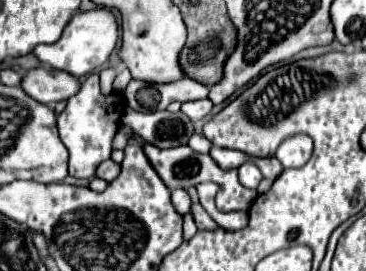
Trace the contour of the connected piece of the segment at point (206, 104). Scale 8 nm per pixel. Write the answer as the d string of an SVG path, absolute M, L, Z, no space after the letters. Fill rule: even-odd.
M198 99L198 101L186 101L182 103L182 111L192 119L192 121L198 121L198 119L204 119L210 115L212 111L212 101L210 99Z

